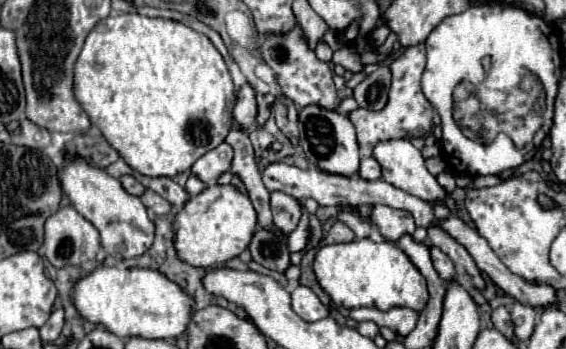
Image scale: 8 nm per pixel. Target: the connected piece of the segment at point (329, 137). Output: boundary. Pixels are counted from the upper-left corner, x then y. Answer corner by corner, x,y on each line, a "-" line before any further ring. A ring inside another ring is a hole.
308,105
308,107
302,107
298,119
300,119
300,145
318,169
324,169
336,175
346,175
346,177
352,177
358,173
358,167
360,167
358,141
356,141
354,125
348,119
348,115
330,111
318,105

